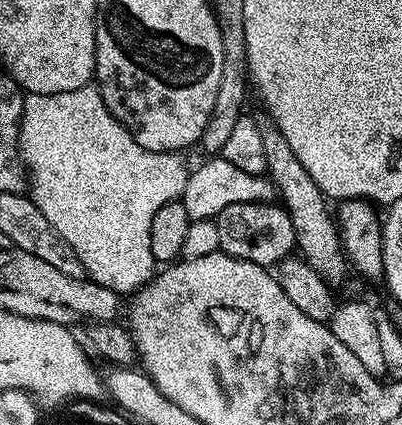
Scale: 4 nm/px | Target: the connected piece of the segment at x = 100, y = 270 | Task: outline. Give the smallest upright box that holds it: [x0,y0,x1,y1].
[19,86,190,294]

